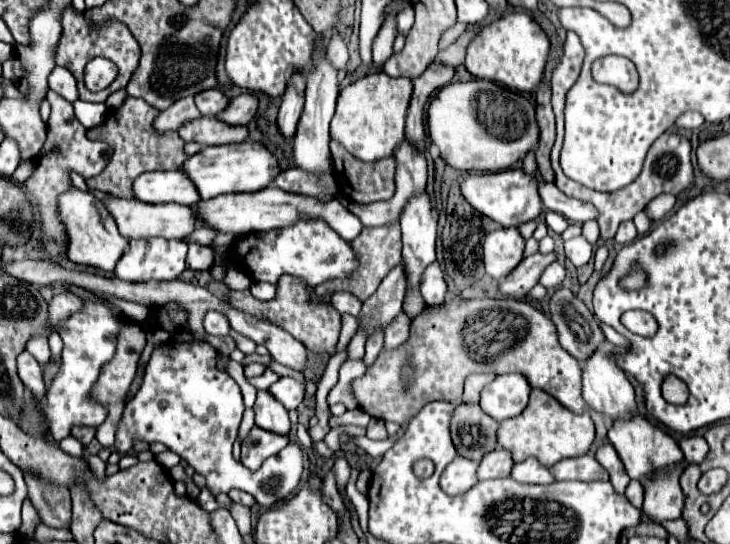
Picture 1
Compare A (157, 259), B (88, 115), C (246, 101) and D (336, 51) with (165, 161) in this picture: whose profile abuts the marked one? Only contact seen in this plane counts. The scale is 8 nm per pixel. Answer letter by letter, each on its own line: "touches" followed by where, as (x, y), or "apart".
A: apart
B: touches (99, 123)
C: apart
D: apart

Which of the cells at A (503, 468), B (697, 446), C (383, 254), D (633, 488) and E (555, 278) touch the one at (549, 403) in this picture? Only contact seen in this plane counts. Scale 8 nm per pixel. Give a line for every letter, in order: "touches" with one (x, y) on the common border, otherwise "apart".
A: touches (509, 451)
B: apart
C: apart
D: apart
E: apart

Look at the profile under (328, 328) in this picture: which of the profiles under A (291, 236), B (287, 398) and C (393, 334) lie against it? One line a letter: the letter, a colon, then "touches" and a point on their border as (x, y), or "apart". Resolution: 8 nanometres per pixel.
A: touches (297, 277)
B: apart
C: apart

